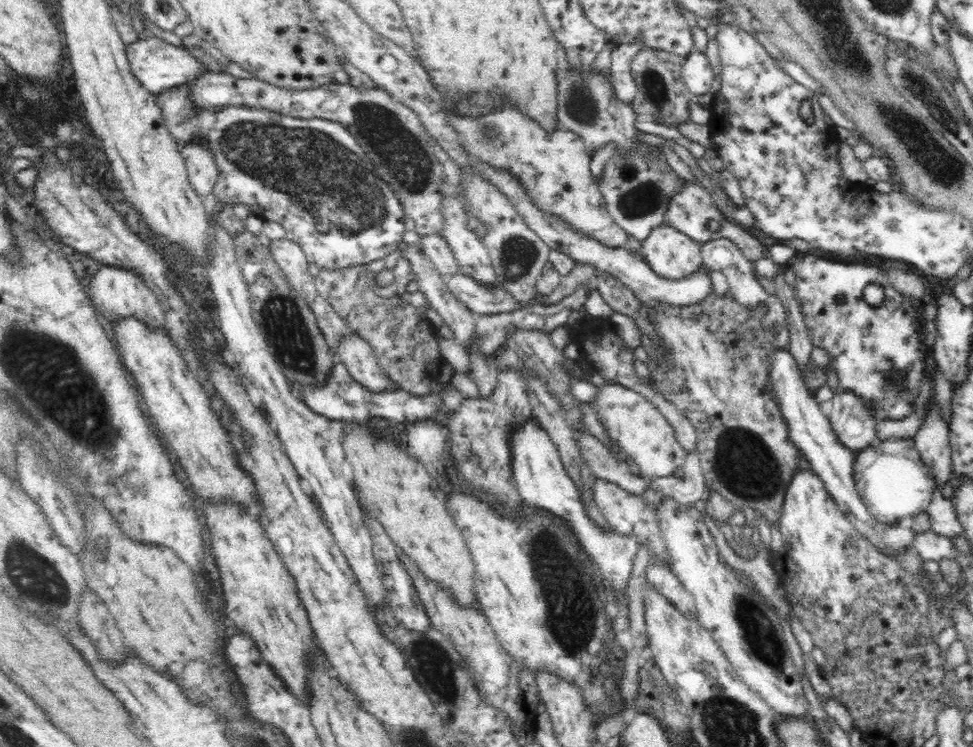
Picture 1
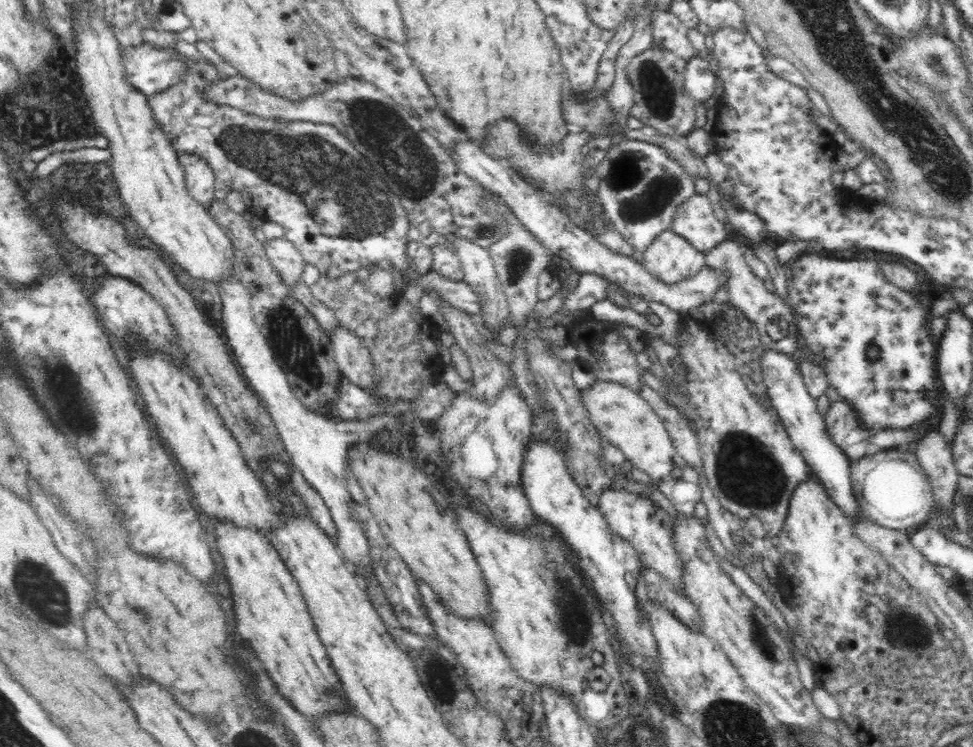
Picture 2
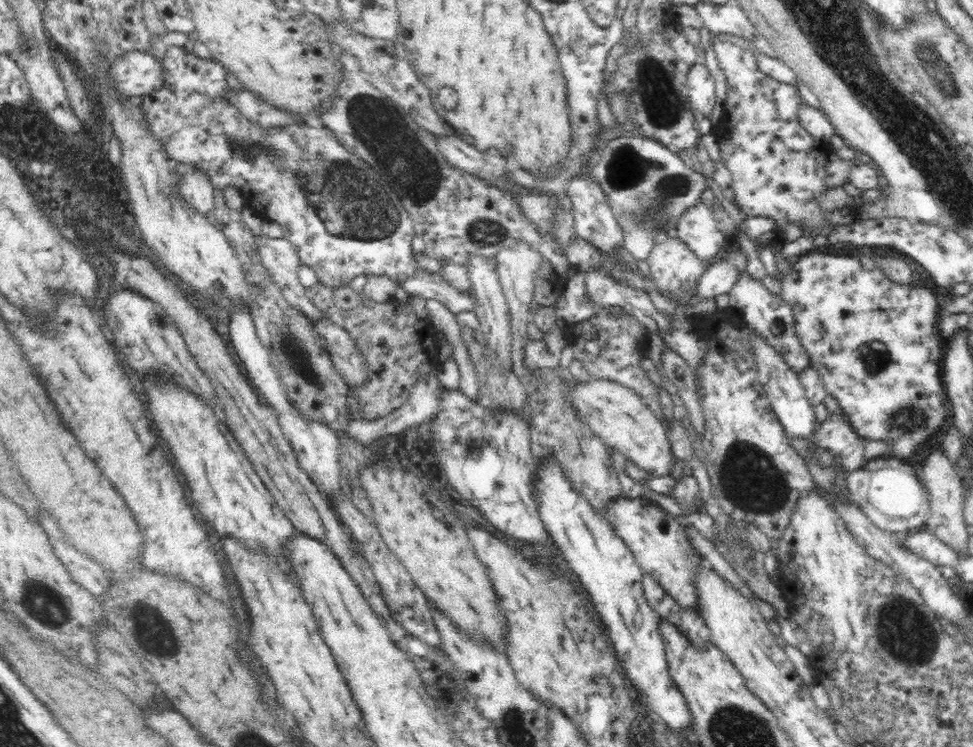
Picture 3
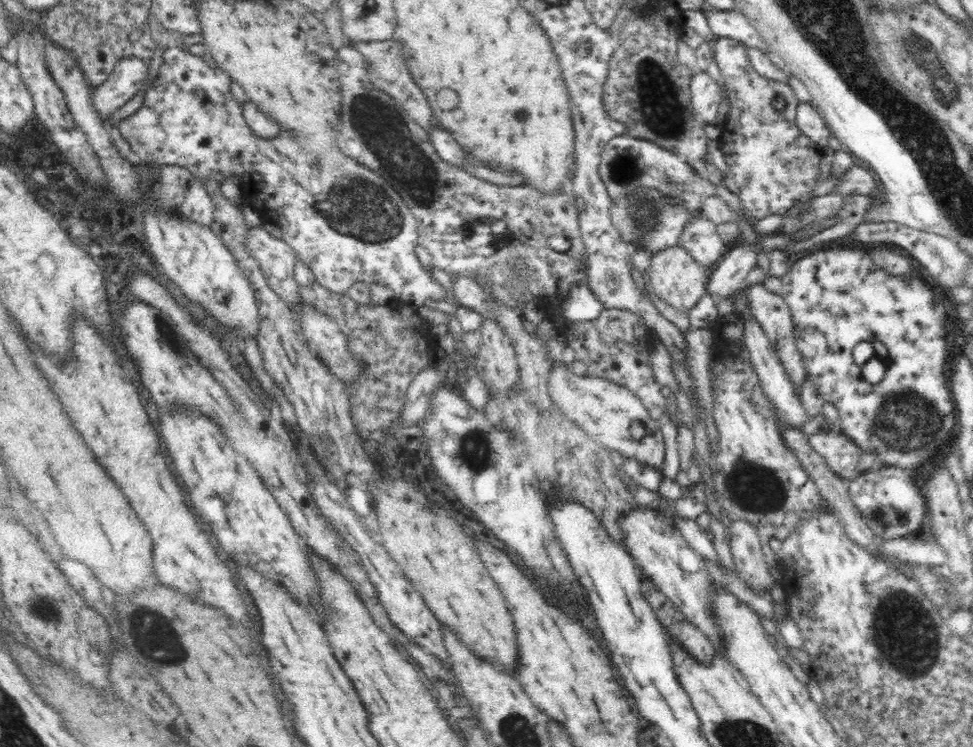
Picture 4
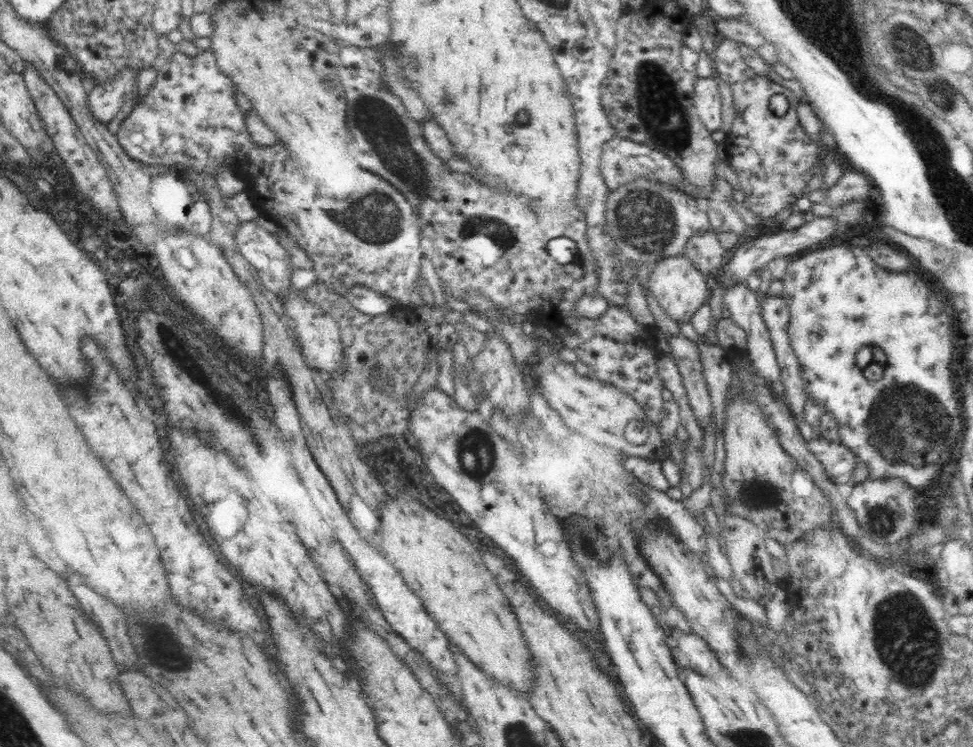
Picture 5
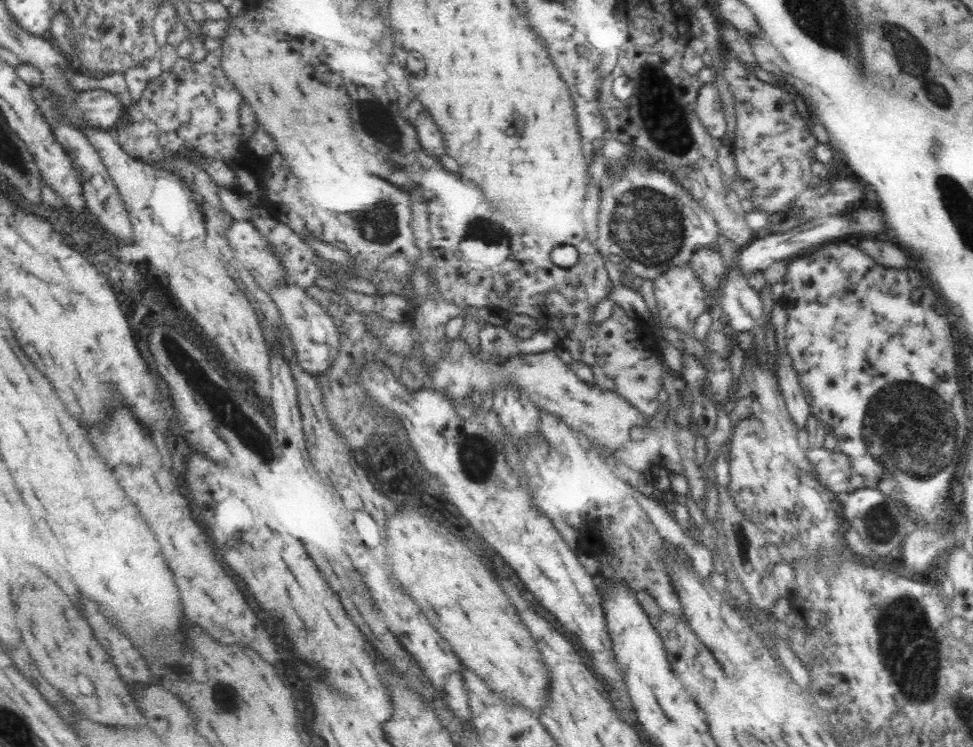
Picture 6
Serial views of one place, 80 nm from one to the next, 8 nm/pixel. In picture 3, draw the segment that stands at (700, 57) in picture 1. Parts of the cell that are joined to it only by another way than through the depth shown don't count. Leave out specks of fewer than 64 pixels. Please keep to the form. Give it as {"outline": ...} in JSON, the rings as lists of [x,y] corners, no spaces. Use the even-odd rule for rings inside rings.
{"outline":[[[696,62],[687,68],[685,83],[689,101],[694,112],[708,118],[716,104],[714,93],[714,77],[710,75],[704,62]]]}

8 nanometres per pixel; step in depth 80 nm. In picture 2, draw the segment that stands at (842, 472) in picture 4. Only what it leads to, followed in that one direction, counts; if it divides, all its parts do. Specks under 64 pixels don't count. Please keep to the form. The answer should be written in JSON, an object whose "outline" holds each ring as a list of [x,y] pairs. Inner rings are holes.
{"outline":[[[841,400],[831,403],[824,417],[828,436],[844,451],[852,464],[866,454],[876,452],[870,444],[872,430],[861,424],[849,402]]]}

